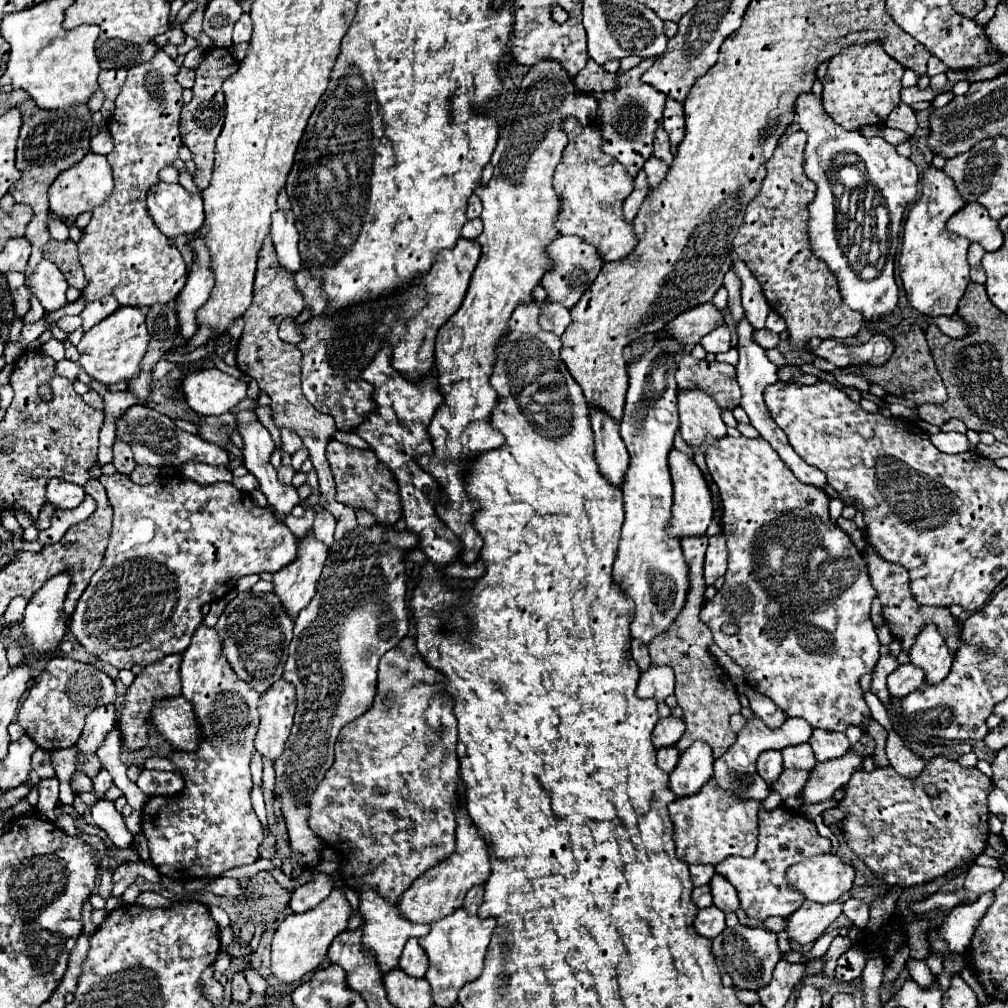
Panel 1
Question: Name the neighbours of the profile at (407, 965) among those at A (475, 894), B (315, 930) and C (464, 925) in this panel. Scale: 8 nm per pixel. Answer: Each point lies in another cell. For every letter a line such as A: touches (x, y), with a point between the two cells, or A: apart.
A: apart
B: apart
C: touches (426, 956)

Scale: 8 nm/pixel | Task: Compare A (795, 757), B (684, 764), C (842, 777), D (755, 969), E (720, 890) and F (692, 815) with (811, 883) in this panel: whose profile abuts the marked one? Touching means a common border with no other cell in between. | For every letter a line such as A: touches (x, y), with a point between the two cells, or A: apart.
A: apart
B: apart
C: apart
D: apart
E: apart
F: apart

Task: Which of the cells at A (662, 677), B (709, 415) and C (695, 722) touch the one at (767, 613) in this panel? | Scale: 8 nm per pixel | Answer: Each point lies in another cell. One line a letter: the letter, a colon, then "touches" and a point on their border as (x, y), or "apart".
A: apart
B: touches (717, 442)
C: touches (706, 623)

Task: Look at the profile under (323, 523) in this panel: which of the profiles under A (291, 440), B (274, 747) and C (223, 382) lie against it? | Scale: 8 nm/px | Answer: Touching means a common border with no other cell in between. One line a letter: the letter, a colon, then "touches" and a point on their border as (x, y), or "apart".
A: apart
B: apart
C: apart

